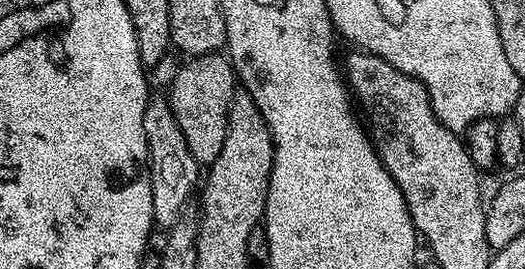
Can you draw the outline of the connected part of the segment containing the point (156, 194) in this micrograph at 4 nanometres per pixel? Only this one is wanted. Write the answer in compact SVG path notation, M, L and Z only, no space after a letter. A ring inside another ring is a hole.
M150 98L149 104L143 113L143 129L149 146L147 160L147 174L151 185L151 205L153 206L153 218L158 228L172 228L178 222L181 210L185 202L193 195L193 186L198 186L197 170L199 164L192 156L187 141L180 131L179 125L173 116L168 98ZM177 219L177 220L176 220Z

